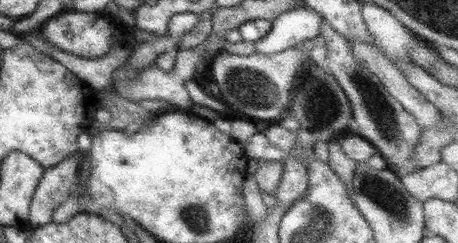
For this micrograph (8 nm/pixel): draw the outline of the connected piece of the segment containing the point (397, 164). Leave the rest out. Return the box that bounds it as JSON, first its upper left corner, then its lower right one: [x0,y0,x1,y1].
[320,19,421,176]

